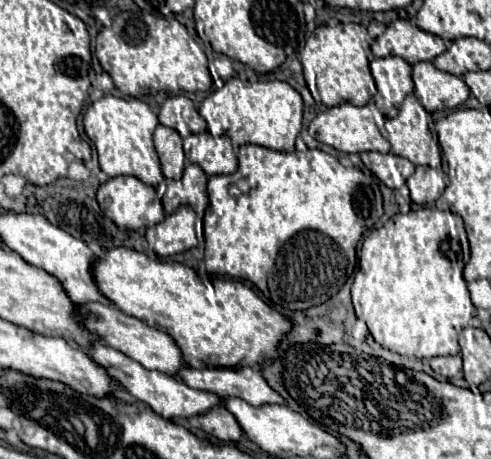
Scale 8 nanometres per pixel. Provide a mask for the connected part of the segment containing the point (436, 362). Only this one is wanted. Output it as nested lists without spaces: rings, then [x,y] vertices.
[[[460,355],[434,357],[434,359],[430,359],[430,367],[436,373],[440,373],[440,375],[444,375],[444,377],[450,379],[450,377],[454,377],[454,375],[458,375],[462,371],[462,359],[460,359]]]

